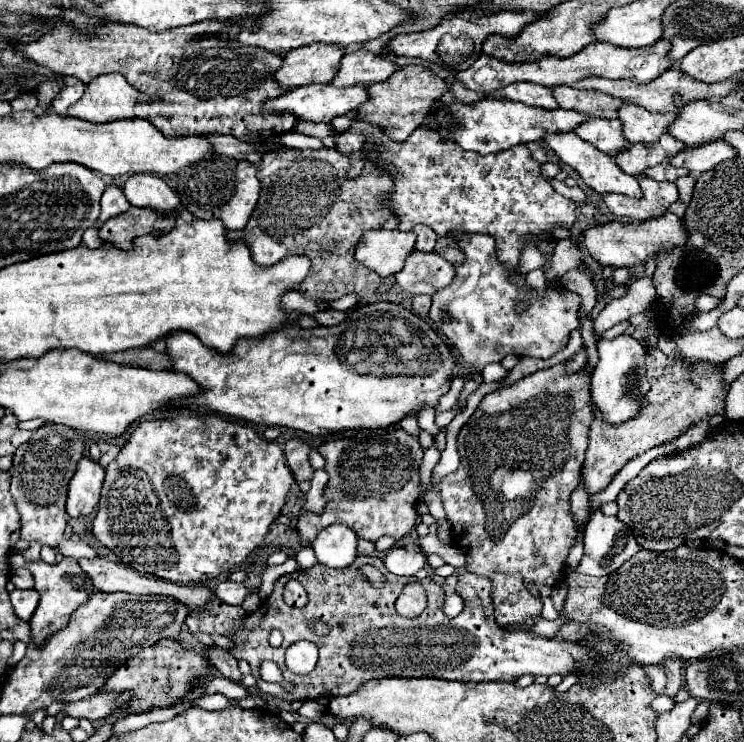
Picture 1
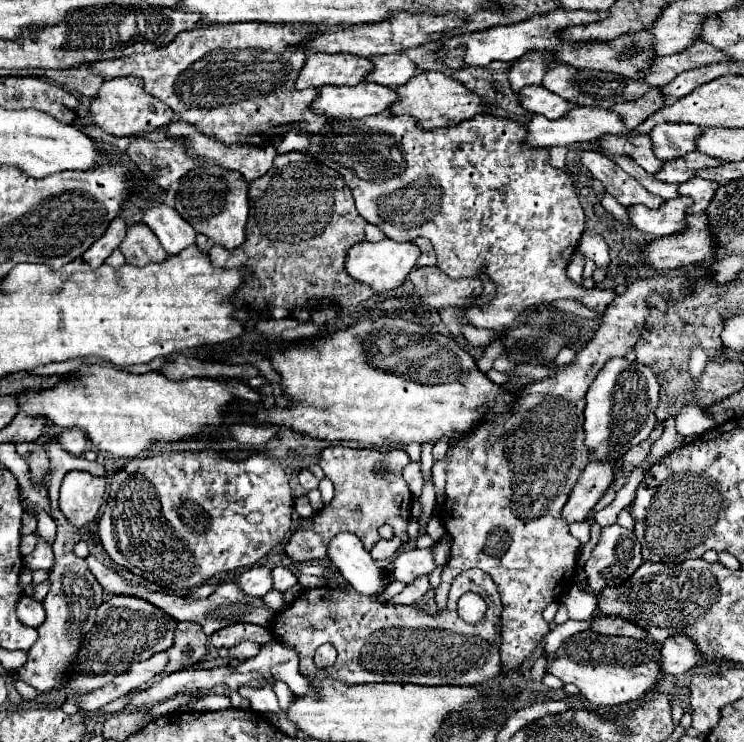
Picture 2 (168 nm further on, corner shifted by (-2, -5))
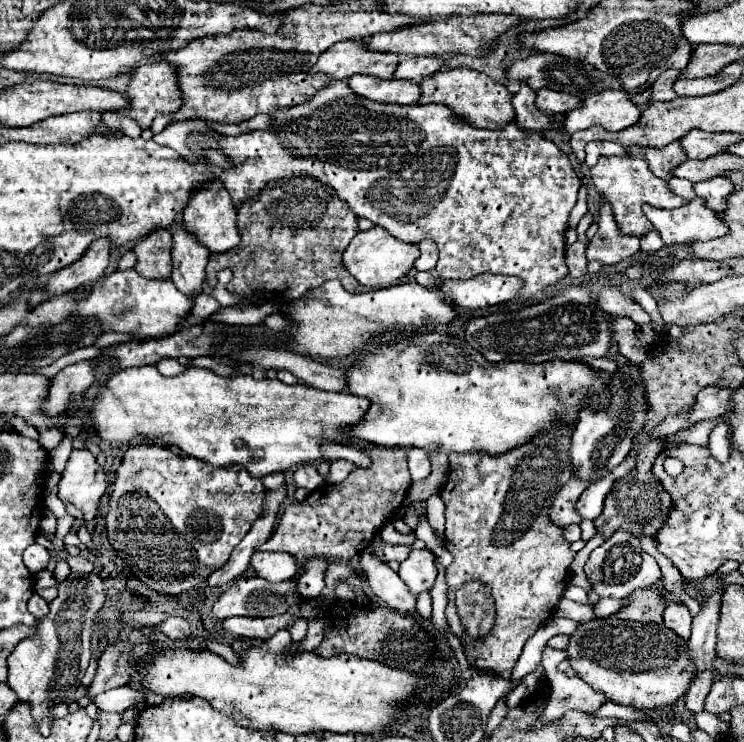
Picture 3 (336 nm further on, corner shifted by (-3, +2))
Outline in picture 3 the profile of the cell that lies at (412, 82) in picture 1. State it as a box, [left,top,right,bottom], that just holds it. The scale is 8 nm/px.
[418,68,514,130]

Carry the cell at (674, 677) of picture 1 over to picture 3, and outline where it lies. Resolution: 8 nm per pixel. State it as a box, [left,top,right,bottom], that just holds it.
[664,604,692,640]

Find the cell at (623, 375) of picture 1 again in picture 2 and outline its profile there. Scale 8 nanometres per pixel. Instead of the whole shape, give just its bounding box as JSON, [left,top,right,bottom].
[585,357,659,461]

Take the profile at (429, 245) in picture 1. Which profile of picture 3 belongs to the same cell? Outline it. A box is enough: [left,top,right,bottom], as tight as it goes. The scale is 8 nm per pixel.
[414,240,438,270]

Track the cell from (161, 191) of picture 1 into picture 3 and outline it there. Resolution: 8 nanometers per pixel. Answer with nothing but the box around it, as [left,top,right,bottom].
[170,222,210,294]

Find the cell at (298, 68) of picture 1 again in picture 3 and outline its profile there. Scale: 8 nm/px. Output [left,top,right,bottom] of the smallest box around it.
[312,42,398,80]

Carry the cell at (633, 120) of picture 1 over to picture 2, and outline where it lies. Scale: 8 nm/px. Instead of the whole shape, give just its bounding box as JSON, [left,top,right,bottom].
[651,123,701,161]

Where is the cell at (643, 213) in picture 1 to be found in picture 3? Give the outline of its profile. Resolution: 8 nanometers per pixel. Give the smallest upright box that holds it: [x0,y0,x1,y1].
[644,198,728,244]

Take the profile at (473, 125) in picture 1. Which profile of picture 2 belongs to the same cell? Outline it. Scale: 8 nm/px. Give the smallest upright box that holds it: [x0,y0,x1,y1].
[527,107,625,147]

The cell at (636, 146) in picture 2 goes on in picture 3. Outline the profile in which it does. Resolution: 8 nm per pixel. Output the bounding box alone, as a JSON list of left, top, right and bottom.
[640,142,686,180]

